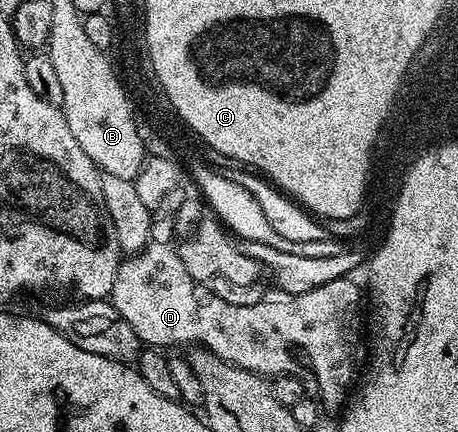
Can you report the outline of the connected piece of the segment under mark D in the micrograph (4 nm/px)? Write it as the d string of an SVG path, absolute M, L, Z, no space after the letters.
M151 242L146 245L144 250L127 255L123 259L122 263L119 264L116 270L116 282L112 282L112 290L108 297L111 304L113 304L116 310L120 310L120 314L124 318L124 322L128 322L128 326L134 335L138 337L139 341L143 345L153 346L155 349L167 350L173 344L186 344L185 346L197 346L199 348L207 348L212 354L216 354L216 358L220 358L224 362L229 364L235 364L240 366L244 370L254 372L256 375L263 378L273 378L280 376L291 371L290 368L290 348L299 348L304 355L307 356L309 367L313 368L316 378L322 384L323 389L327 393L331 392L332 395L338 396L342 392L342 387L345 384L353 385L354 380L354 355L358 352L358 335L363 335L364 332L364 292L362 292L357 283L347 278L340 280L333 280L328 282L324 286L316 286L316 290L308 290L304 294L296 294L295 296L288 295L285 299L280 302L276 302L269 298L263 298L263 300L255 299L253 302L248 304L233 304L232 302L224 302L224 298L217 291L209 292L205 283L198 283L192 278L192 275L188 274L188 271L184 268L184 263L181 262L178 257L178 249L172 243L170 244L157 244L157 242Z

